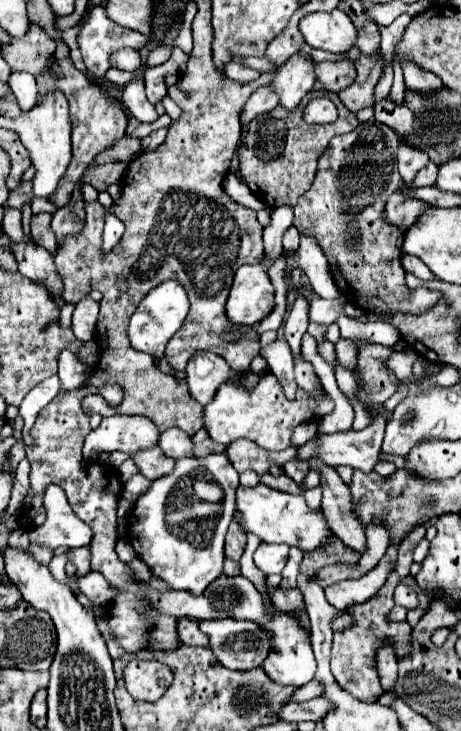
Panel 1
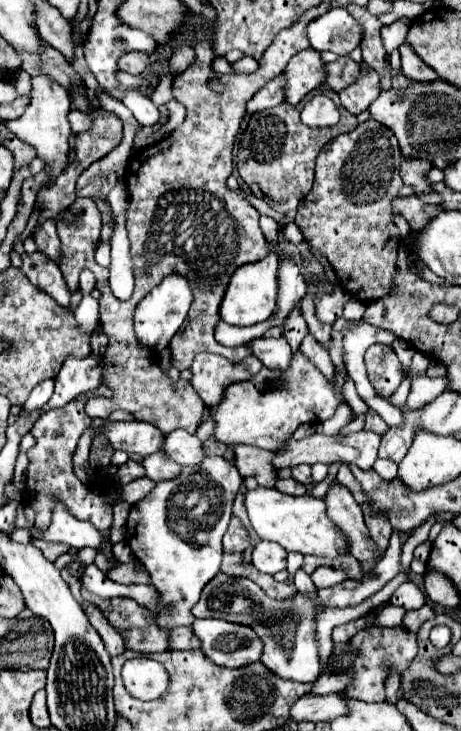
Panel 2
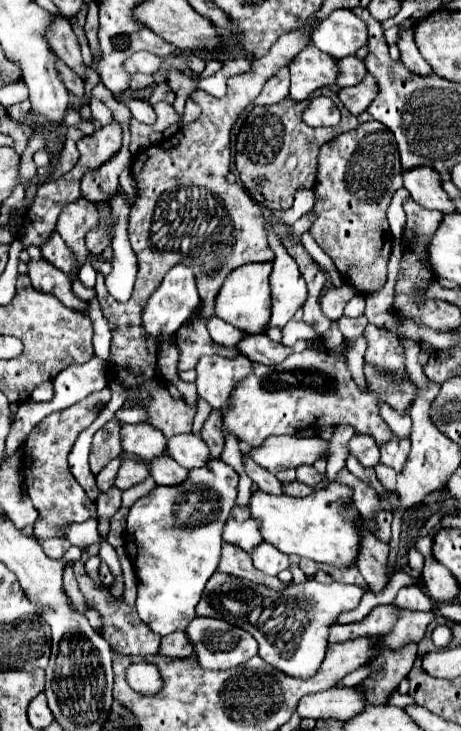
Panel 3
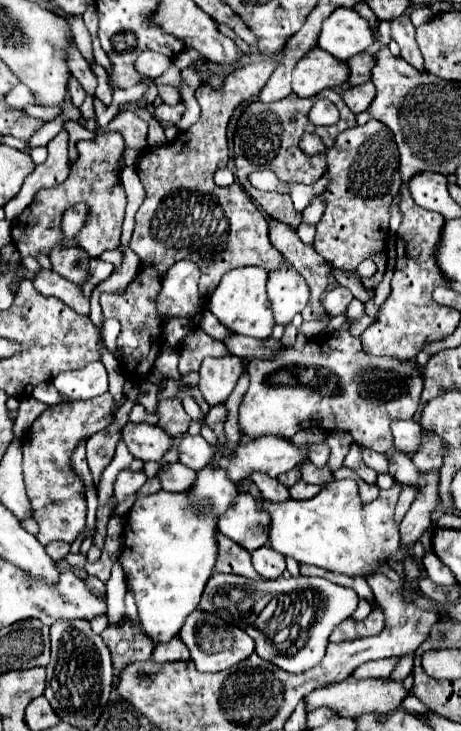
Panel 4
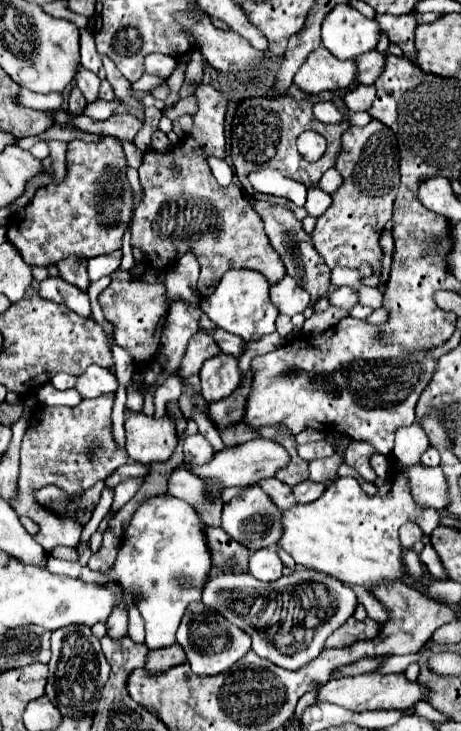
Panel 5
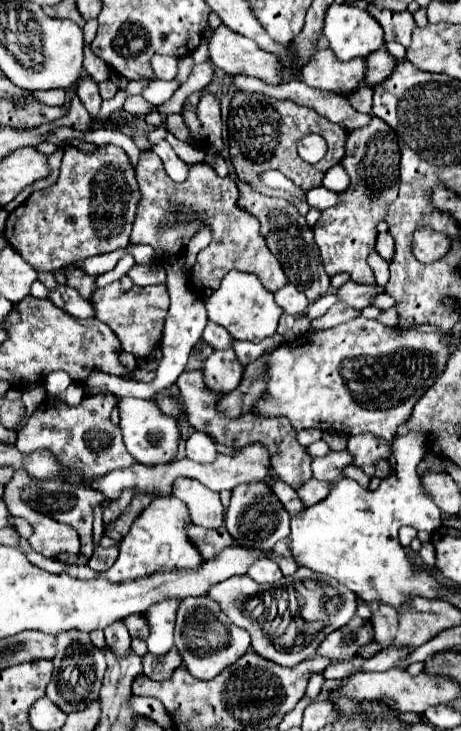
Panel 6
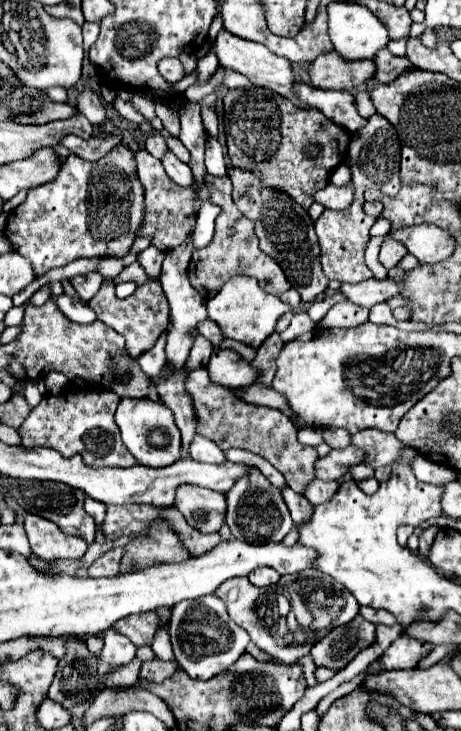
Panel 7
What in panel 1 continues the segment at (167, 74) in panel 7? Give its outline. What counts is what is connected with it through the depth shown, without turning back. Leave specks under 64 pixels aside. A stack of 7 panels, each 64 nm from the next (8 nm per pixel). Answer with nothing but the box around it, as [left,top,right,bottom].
[110,48,142,72]

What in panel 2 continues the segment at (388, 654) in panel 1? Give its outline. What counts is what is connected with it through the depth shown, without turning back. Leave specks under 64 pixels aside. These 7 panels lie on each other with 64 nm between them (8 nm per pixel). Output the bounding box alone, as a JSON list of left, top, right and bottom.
[386,670,400,704]

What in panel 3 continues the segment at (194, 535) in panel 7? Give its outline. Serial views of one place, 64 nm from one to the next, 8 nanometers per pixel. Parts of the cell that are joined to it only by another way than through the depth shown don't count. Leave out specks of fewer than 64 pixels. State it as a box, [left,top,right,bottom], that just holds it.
[218,544,290,592]

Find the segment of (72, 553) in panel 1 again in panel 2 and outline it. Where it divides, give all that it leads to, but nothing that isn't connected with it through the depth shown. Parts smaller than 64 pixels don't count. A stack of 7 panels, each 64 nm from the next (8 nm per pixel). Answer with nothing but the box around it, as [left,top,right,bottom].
[76,548,96,570]

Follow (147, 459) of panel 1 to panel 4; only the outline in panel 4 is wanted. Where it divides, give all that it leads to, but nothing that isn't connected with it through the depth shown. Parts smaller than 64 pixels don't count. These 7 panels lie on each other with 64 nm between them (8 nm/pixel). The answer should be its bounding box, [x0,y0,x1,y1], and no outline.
[158,462,196,492]

